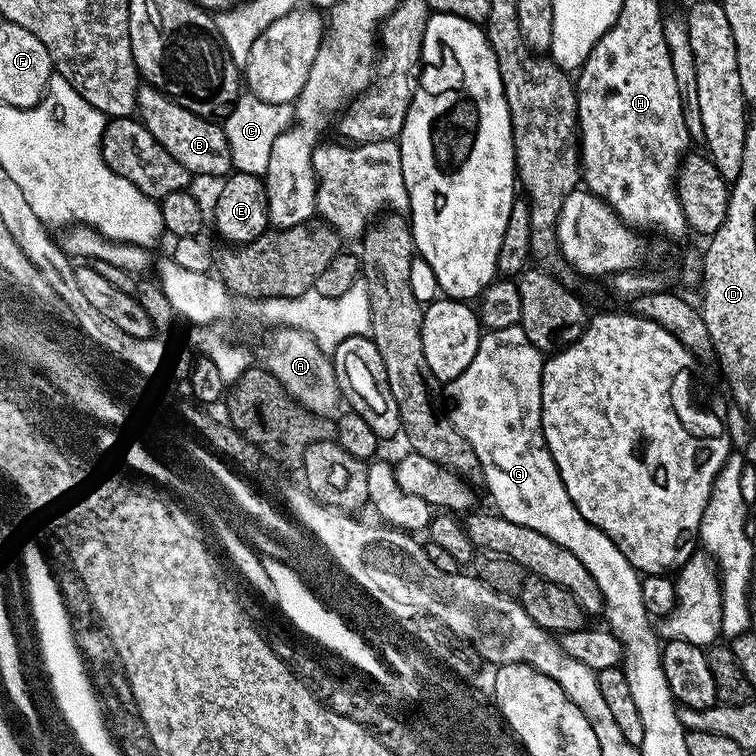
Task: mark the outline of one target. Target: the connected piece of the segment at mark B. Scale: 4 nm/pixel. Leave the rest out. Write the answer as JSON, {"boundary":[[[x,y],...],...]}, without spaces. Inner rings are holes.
{"boundary":[[[141,83],[136,89],[136,112],[146,130],[150,130],[150,134],[154,134],[154,138],[158,138],[158,142],[162,142],[162,146],[166,146],[171,156],[182,162],[188,172],[197,177],[223,177],[233,167],[226,134],[215,119],[199,116],[178,106],[178,102],[171,100],[164,92],[159,92],[145,83]]]}

